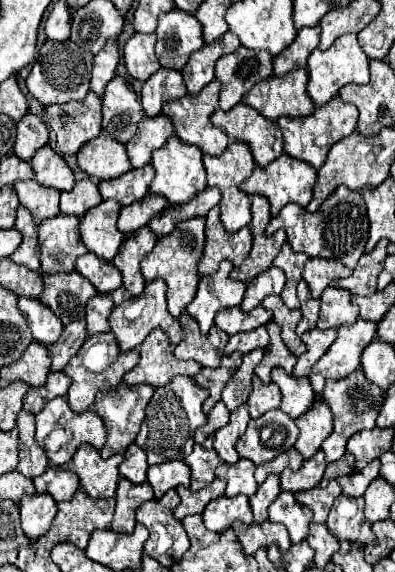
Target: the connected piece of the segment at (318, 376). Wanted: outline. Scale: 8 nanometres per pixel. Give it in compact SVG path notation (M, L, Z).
M357 318L353 324L343 324L339 328L337 340L321 356L321 360L311 370L311 386L315 394L323 392L327 378L343 378L357 370L363 348L375 338L377 324Z

